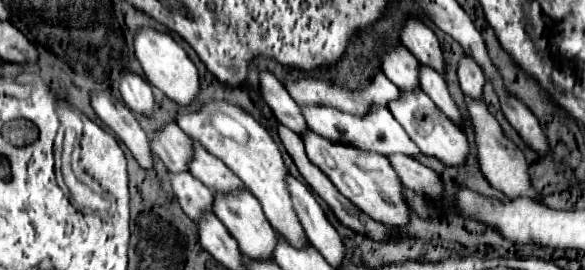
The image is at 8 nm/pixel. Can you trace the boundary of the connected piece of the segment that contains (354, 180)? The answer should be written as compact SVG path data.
M312 129L302 131L302 141L306 145L306 153L314 165L318 165L330 181L338 187L338 191L348 197L354 205L358 205L364 213L368 213L374 221L380 221L384 225L396 225L402 227L408 219L408 207L402 197L402 183L398 181L398 175L394 173L390 161L374 151L362 151L352 145L342 145L336 141L330 141Z

